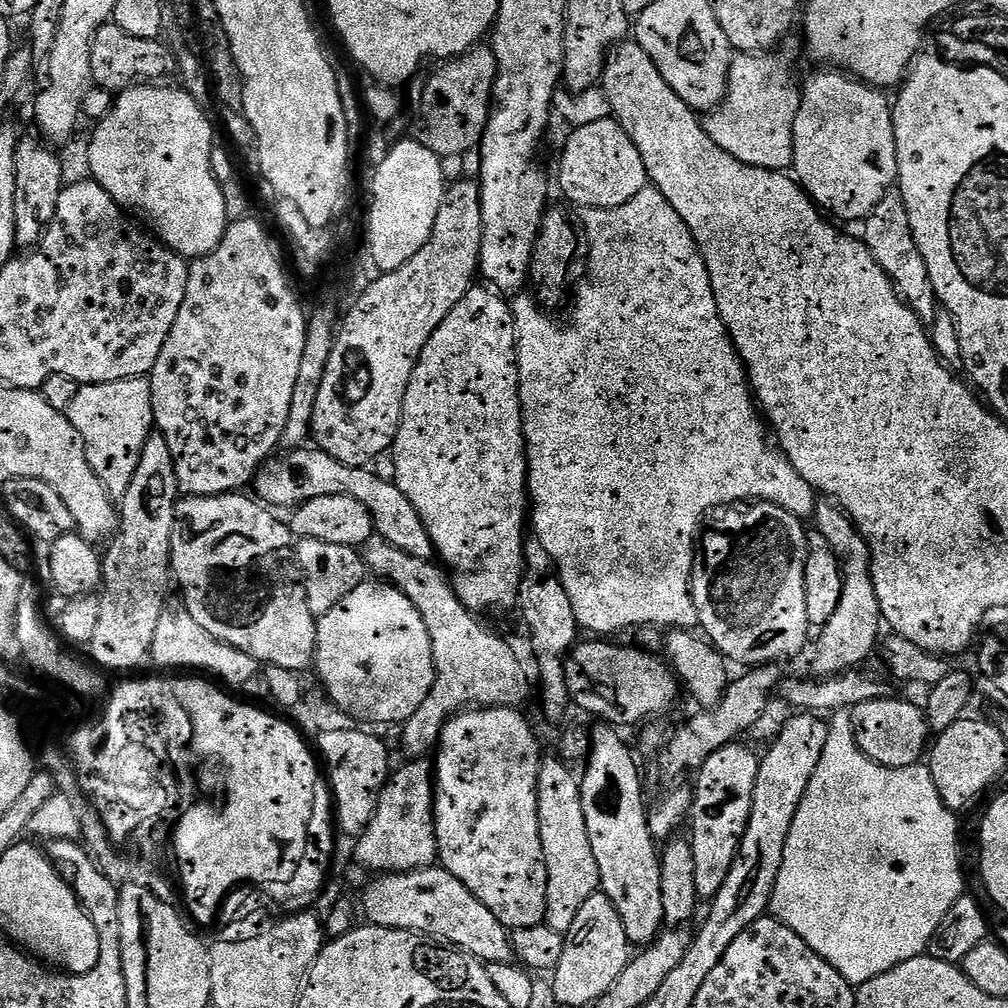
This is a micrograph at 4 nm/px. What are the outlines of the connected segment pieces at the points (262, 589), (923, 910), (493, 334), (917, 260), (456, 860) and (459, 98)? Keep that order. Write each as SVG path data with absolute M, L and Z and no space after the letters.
M227 492L225 496L184 496L176 502L176 517L174 518L174 534L172 535L172 566L171 575L180 583L180 592L184 595L183 607L189 614L214 638L218 638L224 644L234 646L246 654L250 654L261 665L290 670L297 674L313 667L316 658L316 640L318 638L318 617L311 610L308 601L308 591L303 586L301 573L294 559L294 537L292 529L287 523L279 520L275 511L269 510L259 499L240 492Z
M851 711L831 713L827 721L828 733L826 734L826 750L822 750L822 758L806 786L806 794L794 814L794 822L790 826L790 834L786 838L786 850L782 858L782 866L778 870L778 878L772 895L771 915L781 920L798 938L810 946L810 950L817 952L846 982L853 986L859 986L870 982L870 978L878 978L878 974L886 974L894 970L902 962L910 962L910 958L918 958L925 955L928 950L930 938L934 938L934 930L946 918L950 906L958 902L960 896L965 895L964 876L960 873L960 828L956 825L957 813L953 812L942 802L938 794L938 786L934 786L934 778L930 774L927 763L911 764L901 768L882 766L874 762L862 752L852 733Z
M473 286L462 298L462 302L458 302L458 306L454 306L454 310L450 310L450 314L442 322L442 326L438 326L438 330L434 330L434 334L430 338L430 342L426 342L426 346L420 355L420 362L417 364L412 381L408 383L406 390L406 398L404 399L404 416L400 419L400 429L396 435L394 445L394 453L396 452L396 476L394 482L402 490L402 494L406 494L406 498L410 498L410 502L414 506L414 510L418 510L418 514L422 518L422 522L426 526L426 530L430 534L435 551L438 556L444 559L443 567L450 573L451 583L456 589L456 595L467 608L479 610L479 608L513 608L517 607L520 598L520 576L524 573L524 546L526 543L526 535L524 536L524 524L526 528L526 517L530 512L530 483L528 481L528 445L524 442L524 413L520 410L520 368L516 365L516 319L512 317L512 305L497 289L491 286Z
M889 194L874 206L867 220L863 221L862 239L870 250L870 254L882 266L882 270L892 280L892 285L899 292L901 300L920 317L921 321L931 321L938 311L936 291L930 282L930 274L926 270L926 262L922 262L922 254L914 242L914 234L910 230L910 214L906 214L906 206L899 194Z
M516 706L461 710L445 724L434 748L434 807L439 863L509 930L544 923L548 877L538 822L538 774L542 751L531 722L520 711Z
M477 46L465 56L458 56L443 65L432 80L436 91L436 105L428 116L422 142L441 158L460 156L463 152L479 149L488 120L492 117L496 91L496 56L491 47Z

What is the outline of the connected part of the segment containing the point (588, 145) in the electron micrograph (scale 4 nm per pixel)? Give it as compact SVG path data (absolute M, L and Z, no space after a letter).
M609 118L602 122L590 122L590 126L572 128L570 134L572 137L565 142L564 153L560 156L560 188L570 203L580 208L617 208L633 200L643 188L649 187L644 155L619 120Z

